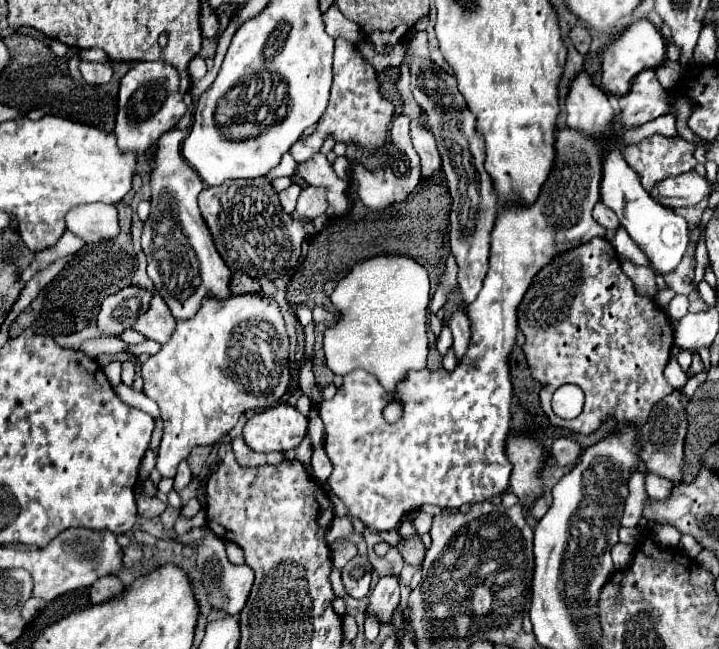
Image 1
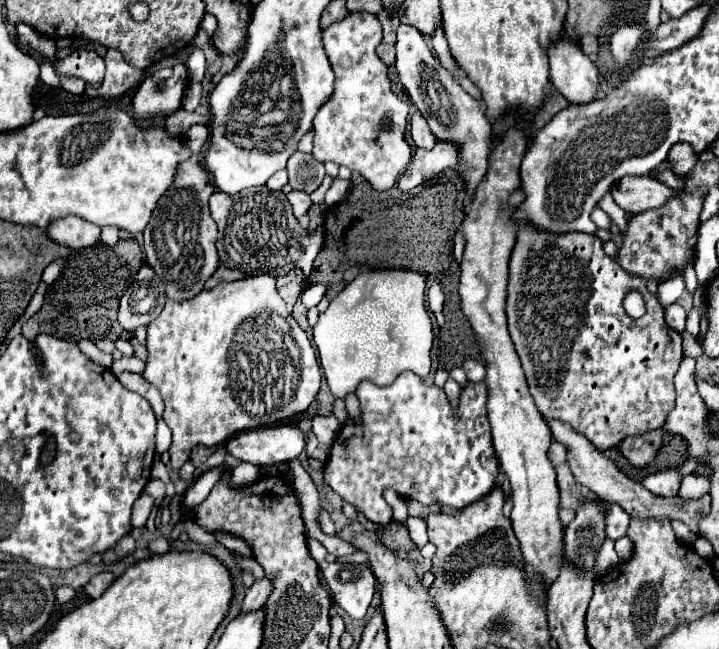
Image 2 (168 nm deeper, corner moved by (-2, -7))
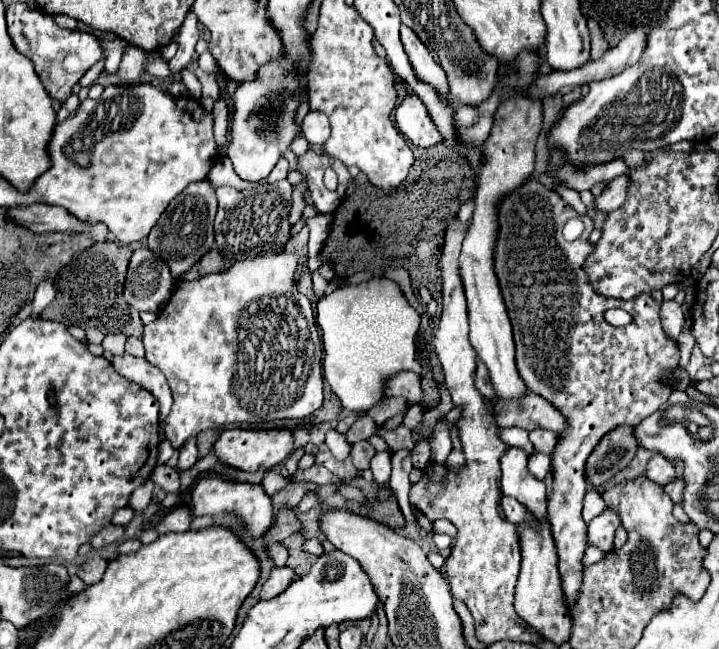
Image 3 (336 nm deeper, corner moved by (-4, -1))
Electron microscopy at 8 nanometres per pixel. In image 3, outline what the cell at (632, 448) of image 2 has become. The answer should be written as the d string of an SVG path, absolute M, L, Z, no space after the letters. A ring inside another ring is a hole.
M619 426L605 434L599 446L593 450L587 460L587 480L593 486L601 486L613 474L623 470L629 464L629 458L635 456L639 442L635 440L633 426Z

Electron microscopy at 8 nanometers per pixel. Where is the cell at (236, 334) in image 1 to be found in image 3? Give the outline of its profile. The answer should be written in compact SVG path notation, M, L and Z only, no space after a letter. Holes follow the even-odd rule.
M281 252L281 254L271 254L271 256L261 256L261 258L247 258L243 262L235 262L227 272L217 272L217 274L205 274L195 282L179 282L177 290L173 292L171 300L167 306L157 314L159 318L153 320L151 324L145 326L143 334L143 344L145 344L145 360L153 366L157 366L173 392L173 408L167 416L167 426L165 426L165 436L173 444L175 450L179 450L189 438L197 436L201 430L209 428L227 428L231 424L257 424L257 422L269 422L269 420L283 420L283 418L307 418L313 414L321 402L323 402L323 370L321 370L321 360L323 360L323 344L321 344L321 334L319 326L315 322L311 302L307 296L303 296L297 290L297 282L293 280L295 270L299 268L299 262L293 254Z

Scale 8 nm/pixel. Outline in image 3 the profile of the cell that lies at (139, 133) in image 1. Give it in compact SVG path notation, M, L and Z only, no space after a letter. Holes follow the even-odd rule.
M193 12L187 14L179 34L175 36L175 42L179 46L177 54L169 60L169 70L171 74L179 74L181 70L187 68L187 64L193 60L195 56L195 44L199 40L199 28L197 28L197 16Z

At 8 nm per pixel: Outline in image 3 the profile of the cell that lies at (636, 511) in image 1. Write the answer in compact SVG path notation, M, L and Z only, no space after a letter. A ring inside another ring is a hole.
M609 508L605 512L601 512L597 518L593 518L589 522L589 530L587 530L587 536L589 536L589 544L595 544L599 546L603 552L609 552L613 548L613 536L615 536L615 530L621 526L621 520L619 520L619 514L617 510Z

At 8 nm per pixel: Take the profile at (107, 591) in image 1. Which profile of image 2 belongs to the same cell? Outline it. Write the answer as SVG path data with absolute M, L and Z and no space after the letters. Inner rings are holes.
M99 572L99 574L95 574L95 576L85 584L85 592L87 592L91 598L99 598L113 580L115 580L115 576L113 576L111 572Z

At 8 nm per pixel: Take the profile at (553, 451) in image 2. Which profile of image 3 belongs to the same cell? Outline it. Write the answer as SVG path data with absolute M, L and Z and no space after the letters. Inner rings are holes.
M533 430L529 432L529 440L535 446L535 450L543 454L551 454L557 446L557 434L551 430Z

